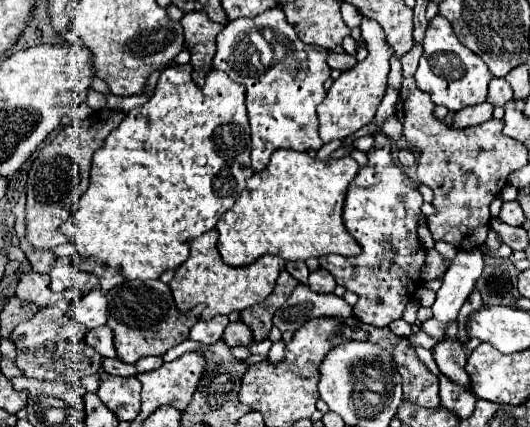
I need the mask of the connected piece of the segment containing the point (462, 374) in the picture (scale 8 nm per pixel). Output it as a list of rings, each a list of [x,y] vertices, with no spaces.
[[[446,339],[444,343],[434,345],[432,349],[434,359],[438,363],[438,369],[456,385],[470,389],[470,379],[466,373],[466,351],[462,349],[462,343]]]

